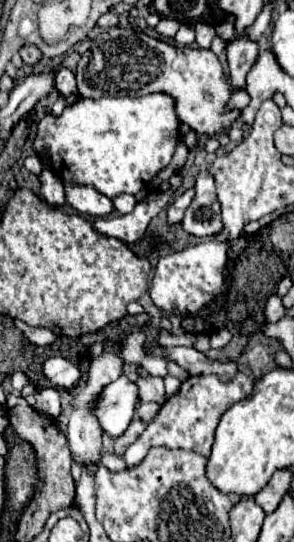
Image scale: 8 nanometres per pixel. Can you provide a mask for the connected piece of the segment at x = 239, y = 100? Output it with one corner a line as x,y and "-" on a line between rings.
237,89
233,91
231,95
231,107
237,107
237,109
245,109
249,105
249,95
245,89

